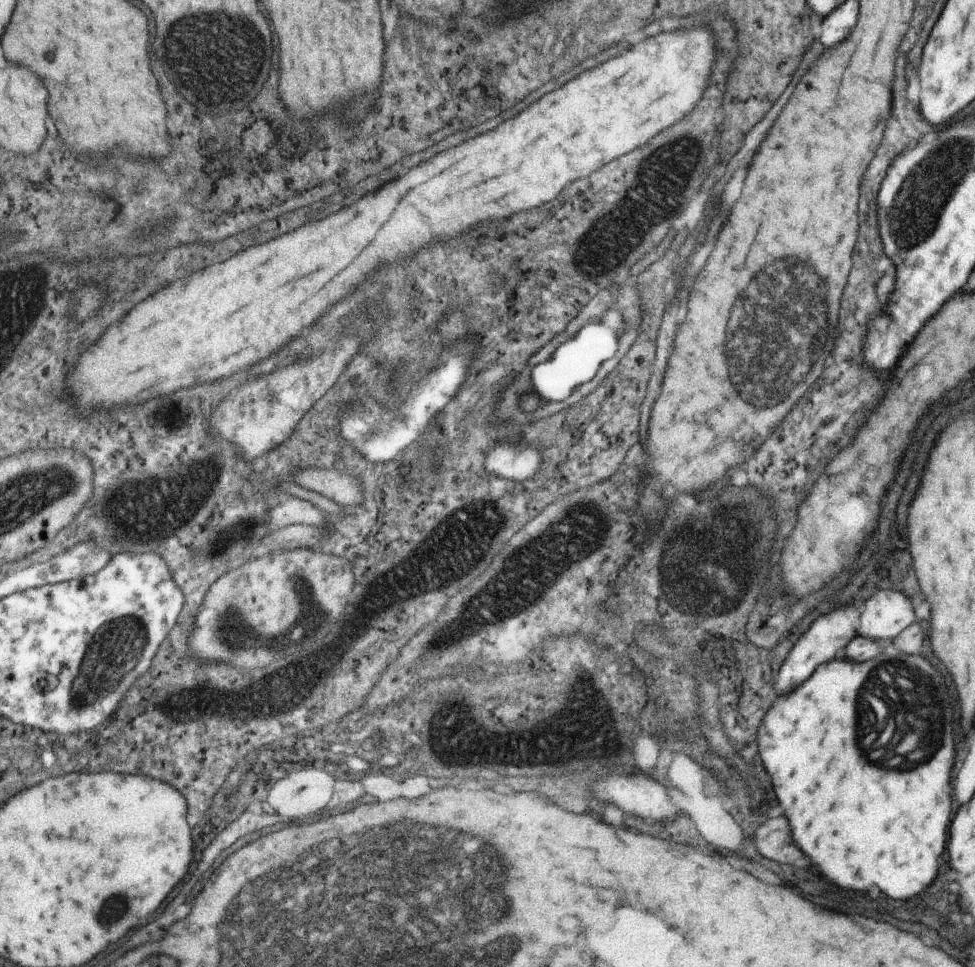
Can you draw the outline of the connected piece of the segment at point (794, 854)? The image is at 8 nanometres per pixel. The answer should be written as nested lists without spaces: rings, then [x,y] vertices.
[[[783,816],[767,820],[753,832],[755,832],[757,852],[763,854],[765,858],[775,860],[779,864],[795,864],[797,860],[803,860],[803,854],[799,852],[799,848],[795,848],[789,836],[787,820]]]

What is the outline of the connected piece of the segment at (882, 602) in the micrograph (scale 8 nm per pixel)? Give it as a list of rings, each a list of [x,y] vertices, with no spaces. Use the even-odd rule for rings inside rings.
[[[879,590],[861,604],[856,636],[869,642],[895,639],[913,621],[911,602],[897,590]]]

